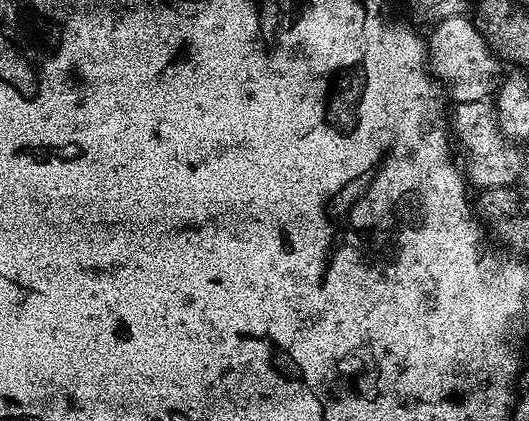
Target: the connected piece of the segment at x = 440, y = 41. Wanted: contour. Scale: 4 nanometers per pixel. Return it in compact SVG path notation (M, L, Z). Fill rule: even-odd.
M468 16L458 18L446 18L431 29L432 37L427 37L428 54L430 57L430 71L437 81L453 96L456 104L462 102L478 102L488 100L497 91L502 80L501 61L497 60L488 43L484 41L484 35L476 29L475 23Z

